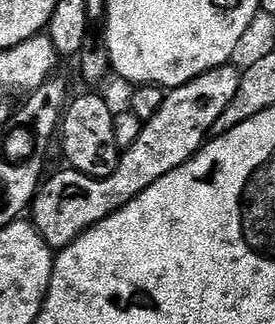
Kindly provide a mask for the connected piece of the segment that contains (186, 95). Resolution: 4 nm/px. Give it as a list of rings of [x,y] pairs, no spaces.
[[[228,63],[205,71],[197,75],[197,79],[189,79],[189,83],[170,90],[164,96],[157,115],[143,122],[137,143],[122,150],[119,166],[113,175],[87,177],[76,169],[63,167],[60,173],[53,174],[51,178],[48,176],[40,184],[29,206],[29,220],[48,247],[53,251],[66,249],[87,229],[92,229],[118,209],[125,208],[130,201],[137,199],[137,195],[141,195],[141,191],[153,187],[157,179],[169,175],[169,171],[181,167],[194,157],[208,140],[213,123],[217,123],[221,111],[233,103],[240,76],[240,70]]]

